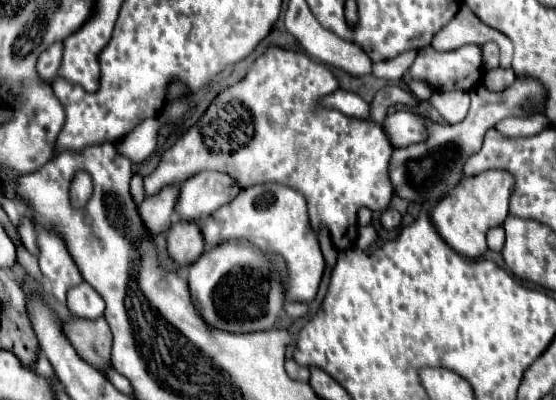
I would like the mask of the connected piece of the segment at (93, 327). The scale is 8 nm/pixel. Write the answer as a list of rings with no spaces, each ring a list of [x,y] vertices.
[[[103,317],[89,321],[89,319],[73,319],[71,323],[63,325],[65,335],[71,343],[75,343],[77,353],[107,375],[111,367],[111,331]]]

